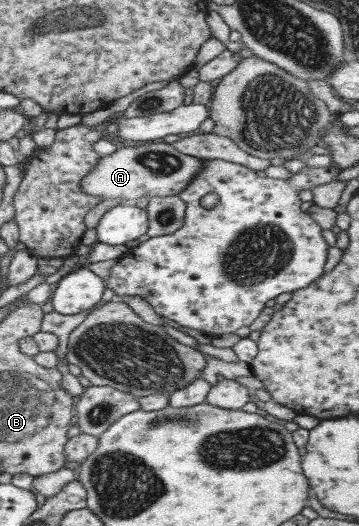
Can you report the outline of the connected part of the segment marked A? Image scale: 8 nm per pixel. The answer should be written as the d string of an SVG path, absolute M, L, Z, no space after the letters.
M162 141L148 142L136 147L116 148L116 151L101 157L92 171L80 181L80 190L100 200L114 199L126 203L141 197L170 197L184 191L200 171L200 159L184 155Z

